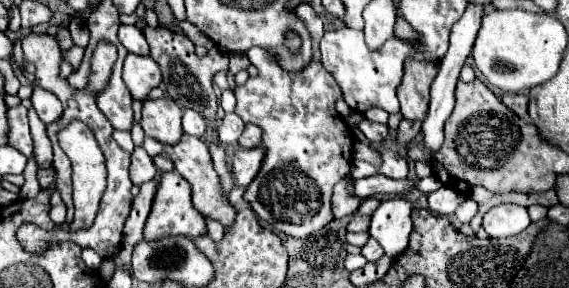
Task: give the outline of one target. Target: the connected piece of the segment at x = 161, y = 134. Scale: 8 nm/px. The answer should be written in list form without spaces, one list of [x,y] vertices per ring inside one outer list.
[[[146,99],[142,107],[142,129],[152,139],[174,145],[182,137],[182,107],[174,99]]]

